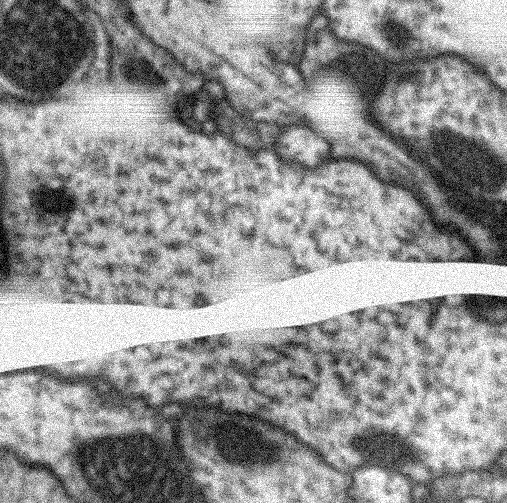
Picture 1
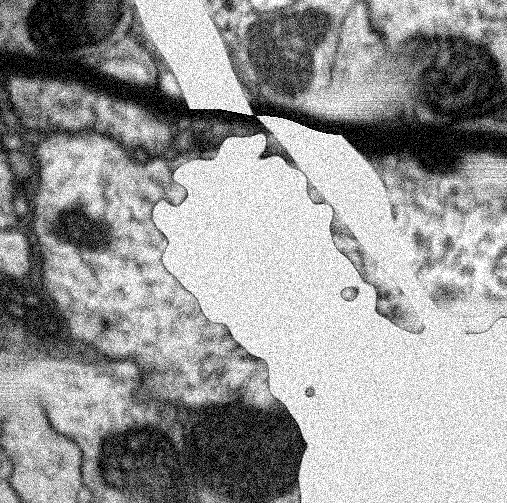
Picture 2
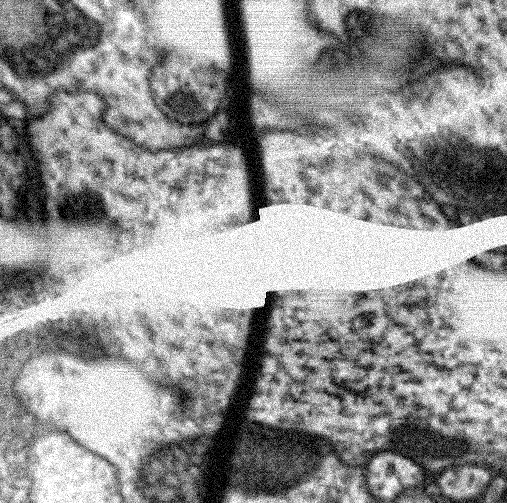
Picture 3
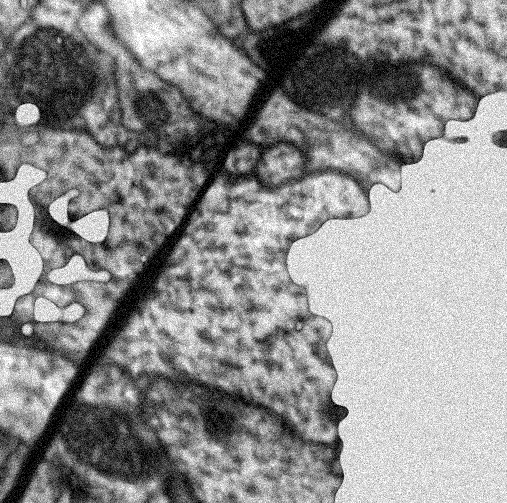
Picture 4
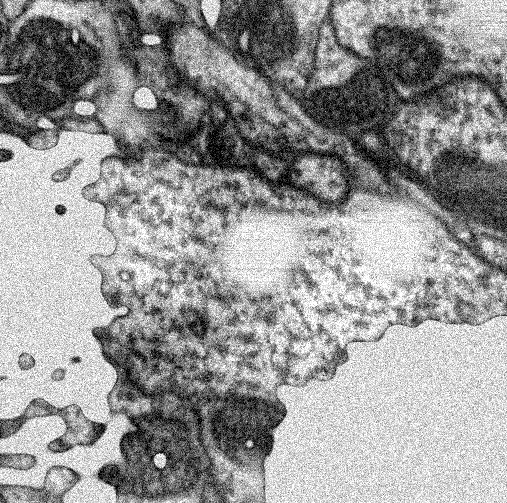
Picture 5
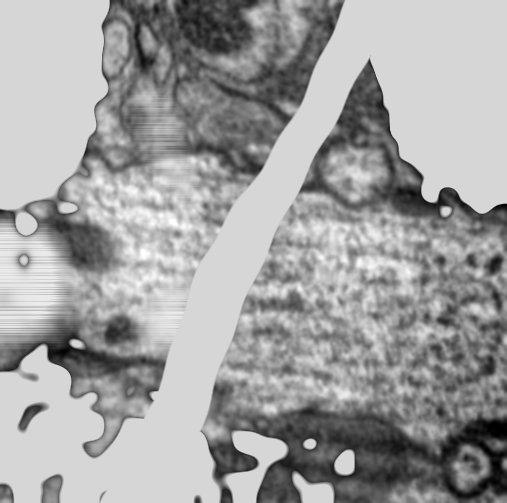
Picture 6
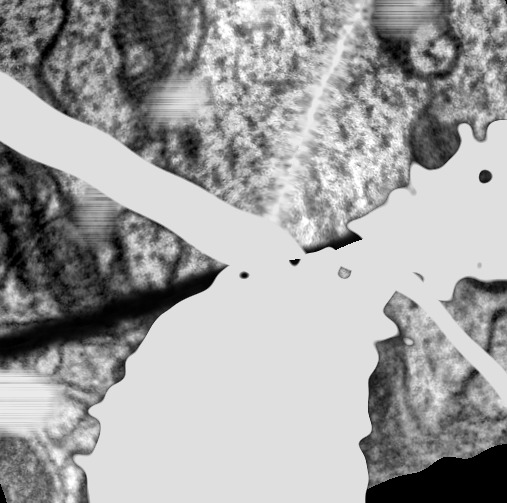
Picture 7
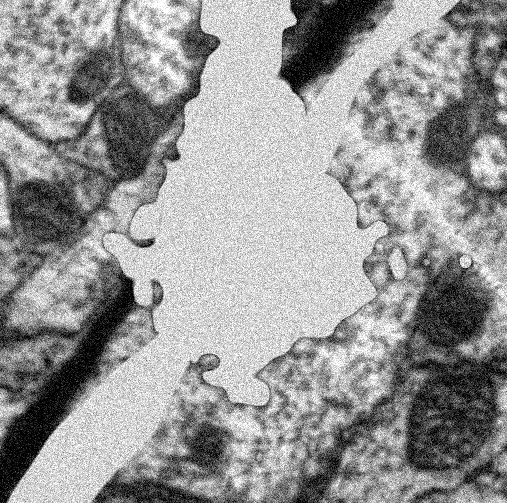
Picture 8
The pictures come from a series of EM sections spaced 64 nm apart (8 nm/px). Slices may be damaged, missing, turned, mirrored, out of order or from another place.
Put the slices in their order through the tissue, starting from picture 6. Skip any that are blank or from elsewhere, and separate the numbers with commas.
6, 2, 7, 3, 5, 8, 1, 4

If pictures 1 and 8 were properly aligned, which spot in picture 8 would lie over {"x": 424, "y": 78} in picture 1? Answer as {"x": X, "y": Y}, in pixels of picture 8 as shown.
{"x": 133, "y": 54}

